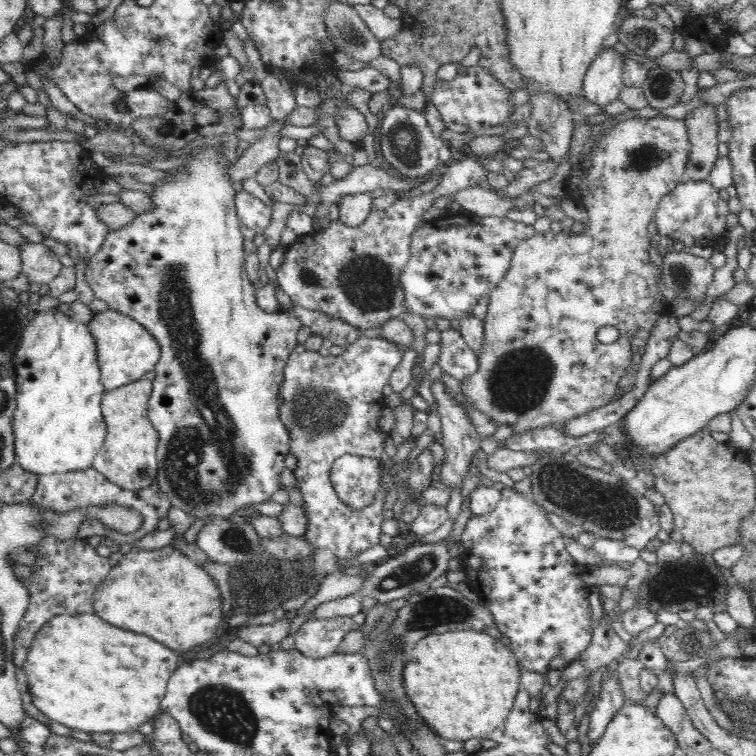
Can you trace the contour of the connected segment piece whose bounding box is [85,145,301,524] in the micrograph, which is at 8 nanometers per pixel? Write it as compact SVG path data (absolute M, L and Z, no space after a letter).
M204 146L190 150L188 156L194 160L181 170L170 170L171 176L154 184L156 189L151 196L155 205L149 212L137 214L131 224L116 231L111 231L101 250L96 252L86 265L85 279L93 290L96 299L108 304L109 309L120 312L134 321L144 325L150 331L158 345L160 358L155 366L152 394L148 400L148 418L158 431L156 481L159 489L169 498L174 508L180 508L190 516L192 521L201 520L204 524L220 522L235 518L235 512L250 508L254 504L268 502L280 490L280 473L284 470L286 456L290 453L288 429L281 421L279 413L279 392L284 378L284 367L297 345L296 336L300 332L301 322L292 311L269 313L258 307L255 298L256 286L249 279L245 267L244 235L240 231L240 220L236 213L237 184L230 181L228 172L231 164L222 159L223 151L219 147Z

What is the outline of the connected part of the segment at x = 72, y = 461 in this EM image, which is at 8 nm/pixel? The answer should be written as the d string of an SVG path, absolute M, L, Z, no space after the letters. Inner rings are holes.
M52 308L48 312L33 311L30 324L22 334L12 362L17 390L17 407L13 414L15 462L22 465L24 470L38 476L92 467L93 458L104 446L107 435L106 421L101 411L102 396L107 388L100 379L98 349L90 327L67 318L57 308Z

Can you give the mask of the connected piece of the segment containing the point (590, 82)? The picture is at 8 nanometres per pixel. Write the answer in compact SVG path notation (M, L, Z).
M606 47L596 55L583 80L583 95L588 99L588 102L598 104L600 108L618 100L620 91L625 87L622 80L622 69L626 56L615 51L612 47Z

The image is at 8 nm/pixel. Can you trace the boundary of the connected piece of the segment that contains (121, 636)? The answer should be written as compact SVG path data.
M95 612L79 615L59 614L36 633L23 670L28 678L31 699L40 713L72 731L111 733L137 730L161 711L172 672L179 668L178 654L150 636L122 630Z

